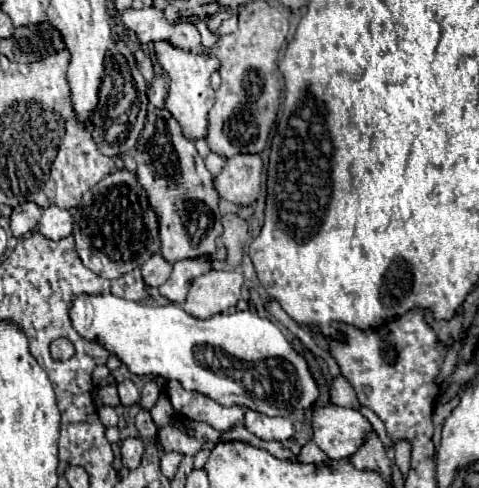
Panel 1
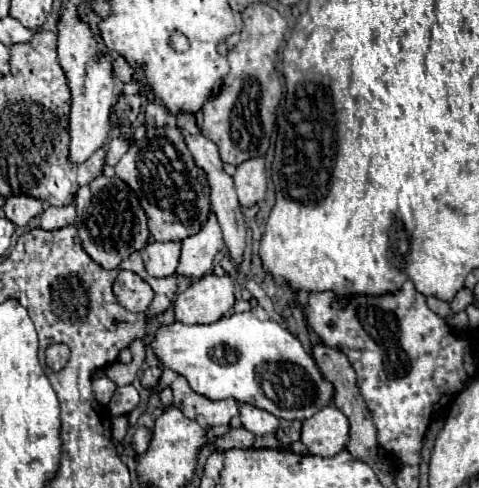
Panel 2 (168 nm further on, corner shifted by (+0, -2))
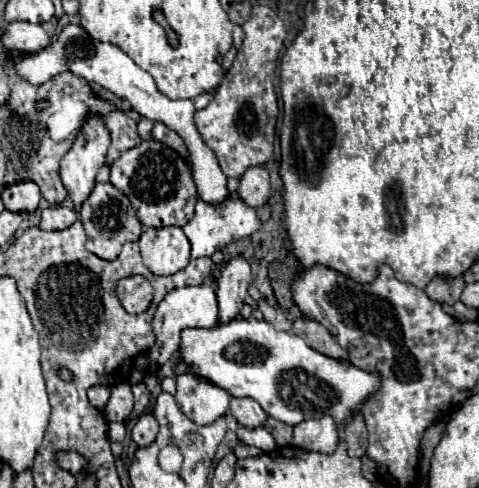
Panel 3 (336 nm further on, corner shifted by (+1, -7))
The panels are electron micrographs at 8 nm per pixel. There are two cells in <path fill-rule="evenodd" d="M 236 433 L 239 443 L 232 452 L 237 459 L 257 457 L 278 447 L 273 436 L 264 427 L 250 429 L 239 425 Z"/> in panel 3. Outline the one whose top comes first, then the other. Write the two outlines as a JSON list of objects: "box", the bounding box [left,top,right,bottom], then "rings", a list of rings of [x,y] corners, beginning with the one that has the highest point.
[{"box":[236,425,278,453],"rings":[[[239,425],[236,433],[240,442],[247,444],[247,446],[260,448],[262,453],[271,452],[272,450],[276,450],[278,447],[273,436],[271,436],[269,431],[264,427],[250,429]]]},{"box":[232,441,262,459],"rings":[[[240,441],[234,448],[235,449],[232,452],[235,453],[235,457],[237,457],[237,459],[257,457],[262,454],[262,450],[260,450],[260,448],[247,446],[247,444],[243,444],[243,442]]]}]

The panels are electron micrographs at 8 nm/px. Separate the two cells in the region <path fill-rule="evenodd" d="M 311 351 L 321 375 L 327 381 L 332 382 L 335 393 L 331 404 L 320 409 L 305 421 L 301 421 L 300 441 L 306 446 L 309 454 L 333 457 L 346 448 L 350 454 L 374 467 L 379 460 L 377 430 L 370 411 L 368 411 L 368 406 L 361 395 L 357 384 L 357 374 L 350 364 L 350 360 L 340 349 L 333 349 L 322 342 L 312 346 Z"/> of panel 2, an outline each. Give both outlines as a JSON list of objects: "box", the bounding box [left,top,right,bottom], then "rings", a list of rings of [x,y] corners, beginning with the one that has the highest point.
[{"box":[311,342,379,467],"rings":[[[322,342],[312,346],[311,351],[321,375],[334,385],[335,393],[332,404],[336,406],[337,409],[340,409],[340,411],[346,415],[346,418],[348,418],[349,439],[348,442],[346,442],[345,448],[353,456],[374,467],[379,460],[379,445],[376,440],[377,430],[374,426],[374,421],[372,421],[370,411],[368,411],[368,406],[366,406],[366,402],[361,395],[360,388],[357,384],[357,374],[352,364],[350,364],[350,360],[340,349],[333,349]]]},{"box":[300,403,348,457],"rings":[[[332,403],[301,423],[300,441],[309,454],[333,457],[340,453],[348,442],[348,418]]]}]

